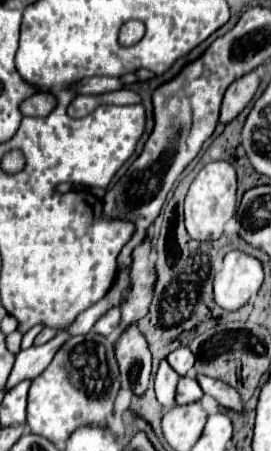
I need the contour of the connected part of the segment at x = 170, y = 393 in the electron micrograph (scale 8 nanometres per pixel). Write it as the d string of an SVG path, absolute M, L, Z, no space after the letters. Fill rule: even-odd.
M161 361L157 377L155 377L155 393L157 393L157 401L165 409L169 409L171 403L175 403L177 381L179 381L179 375L169 367L167 361Z

